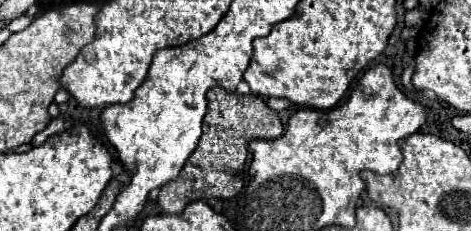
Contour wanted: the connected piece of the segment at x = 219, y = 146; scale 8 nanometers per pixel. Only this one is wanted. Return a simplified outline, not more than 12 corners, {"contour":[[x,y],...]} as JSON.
{"contour":[[208,90],[202,136],[158,206],[234,198],[248,144],[284,132],[254,94]]}

